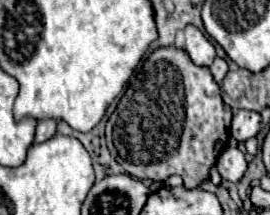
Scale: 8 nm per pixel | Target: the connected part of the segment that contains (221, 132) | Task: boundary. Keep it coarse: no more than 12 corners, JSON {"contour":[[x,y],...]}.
{"contour":[[155,49],[111,113],[137,179],[209,179],[231,107],[207,67]]}

